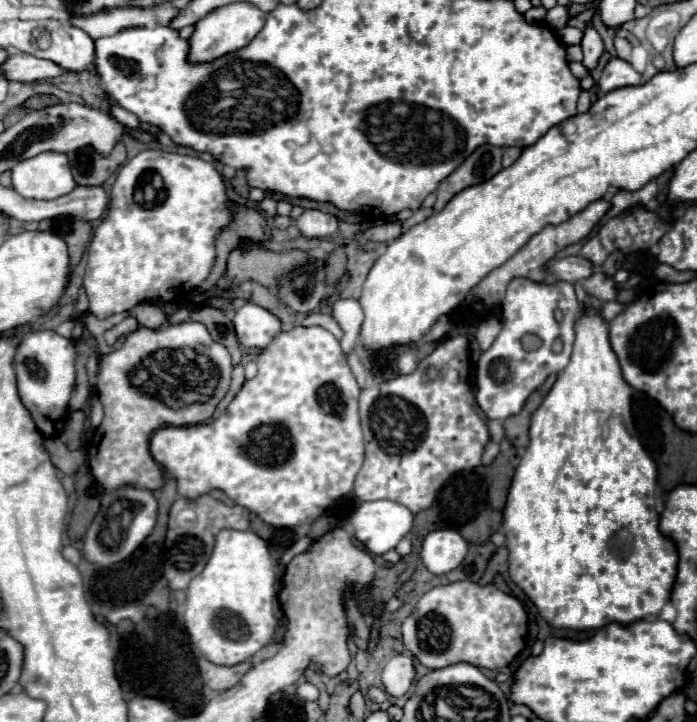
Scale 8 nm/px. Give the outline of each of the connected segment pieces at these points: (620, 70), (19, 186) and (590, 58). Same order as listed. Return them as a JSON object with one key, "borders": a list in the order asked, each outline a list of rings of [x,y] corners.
{"borders":[[[[610,58],[608,64],[602,70],[602,76],[598,80],[598,88],[602,92],[610,92],[622,86],[636,86],[642,84],[642,76],[634,70],[634,66],[622,58]]],[[[44,152],[12,168],[12,186],[24,198],[54,200],[74,190],[70,162],[64,154]]],[[[586,26],[584,28],[584,36],[582,36],[582,50],[584,50],[584,60],[582,64],[586,68],[594,68],[598,64],[598,58],[604,52],[604,42],[600,38],[600,34],[596,32],[594,26]]]]}

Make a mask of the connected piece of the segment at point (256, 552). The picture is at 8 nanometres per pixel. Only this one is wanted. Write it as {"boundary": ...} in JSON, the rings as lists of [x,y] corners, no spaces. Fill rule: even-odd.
{"boundary":[[[222,530],[216,536],[216,546],[206,568],[186,590],[186,630],[194,646],[212,664],[240,664],[272,640],[278,624],[272,612],[276,598],[276,570],[266,542],[252,530]]]}

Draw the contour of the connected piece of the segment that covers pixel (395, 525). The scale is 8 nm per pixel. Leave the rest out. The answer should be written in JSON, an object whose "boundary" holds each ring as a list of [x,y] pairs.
{"boundary":[[[376,500],[362,502],[348,518],[354,536],[372,554],[384,554],[410,532],[414,514],[396,502]]]}

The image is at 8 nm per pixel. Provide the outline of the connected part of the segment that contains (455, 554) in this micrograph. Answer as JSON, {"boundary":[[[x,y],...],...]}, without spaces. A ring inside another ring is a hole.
{"boundary":[[[434,530],[430,532],[420,550],[424,566],[432,574],[446,574],[460,566],[468,552],[468,542],[456,530]]]}

